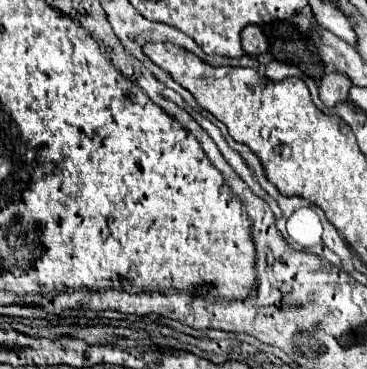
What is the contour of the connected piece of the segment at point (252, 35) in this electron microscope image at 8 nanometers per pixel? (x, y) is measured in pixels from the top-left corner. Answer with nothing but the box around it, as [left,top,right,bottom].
[241,25,269,57]

